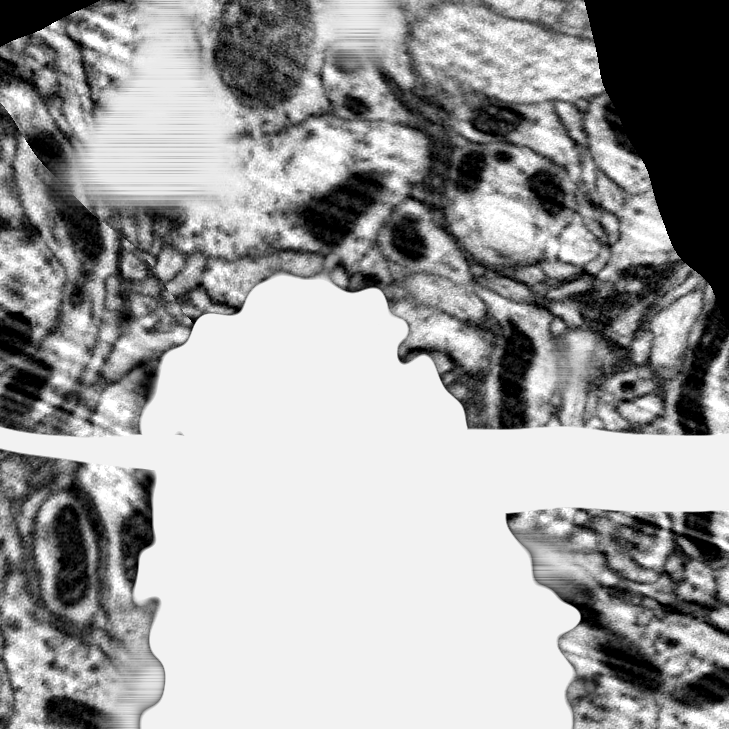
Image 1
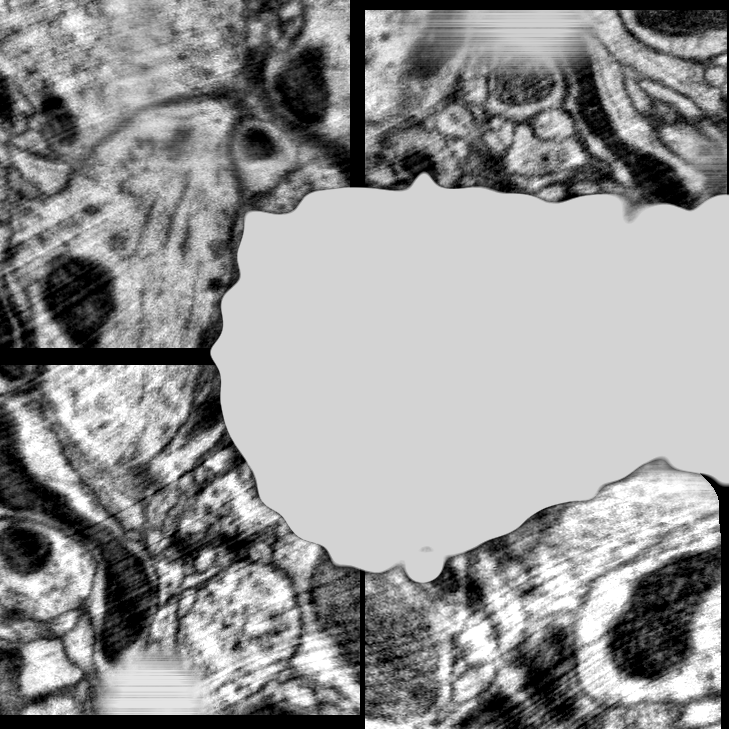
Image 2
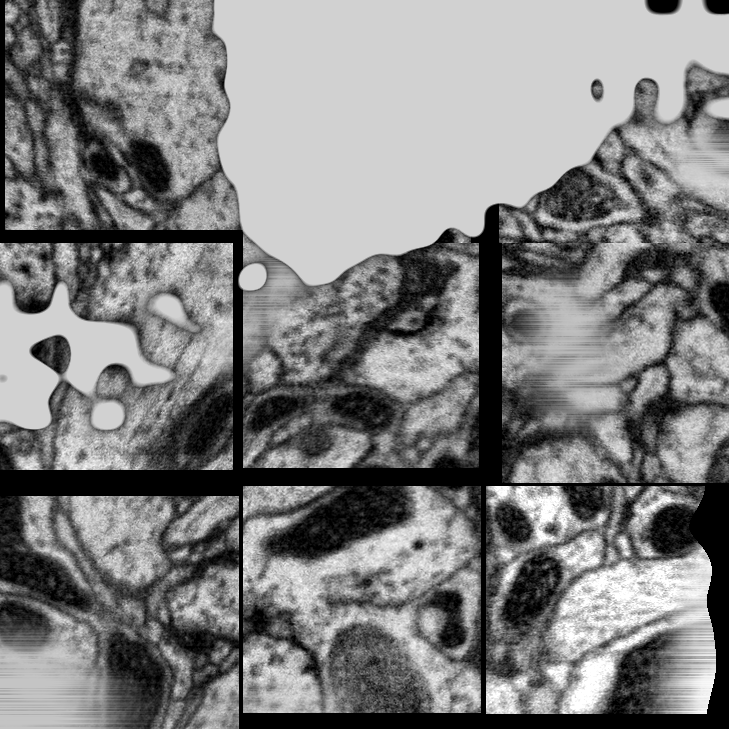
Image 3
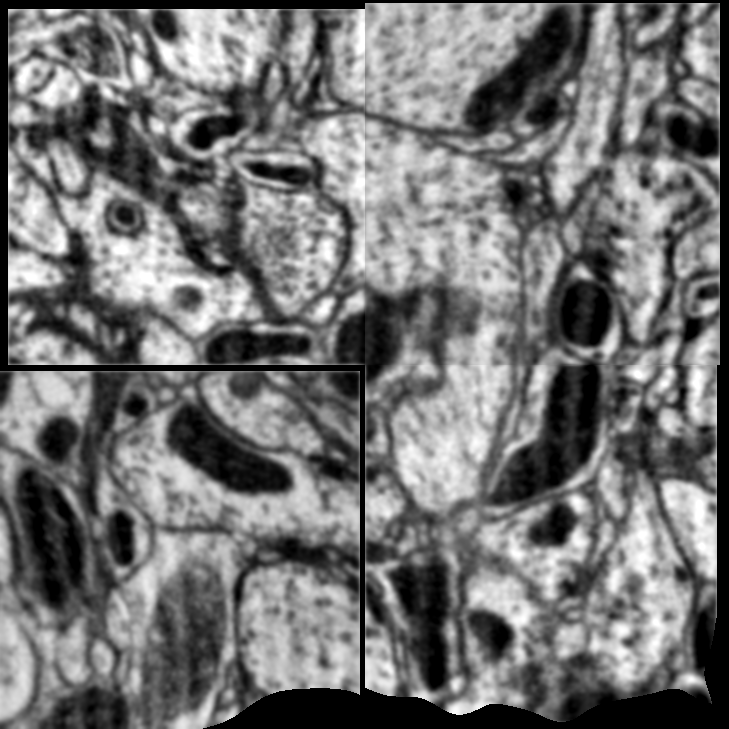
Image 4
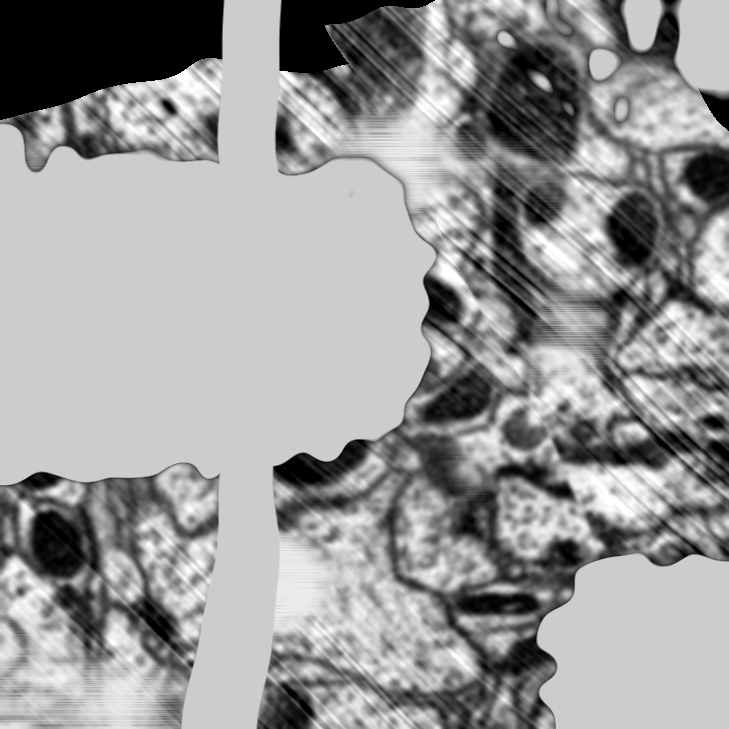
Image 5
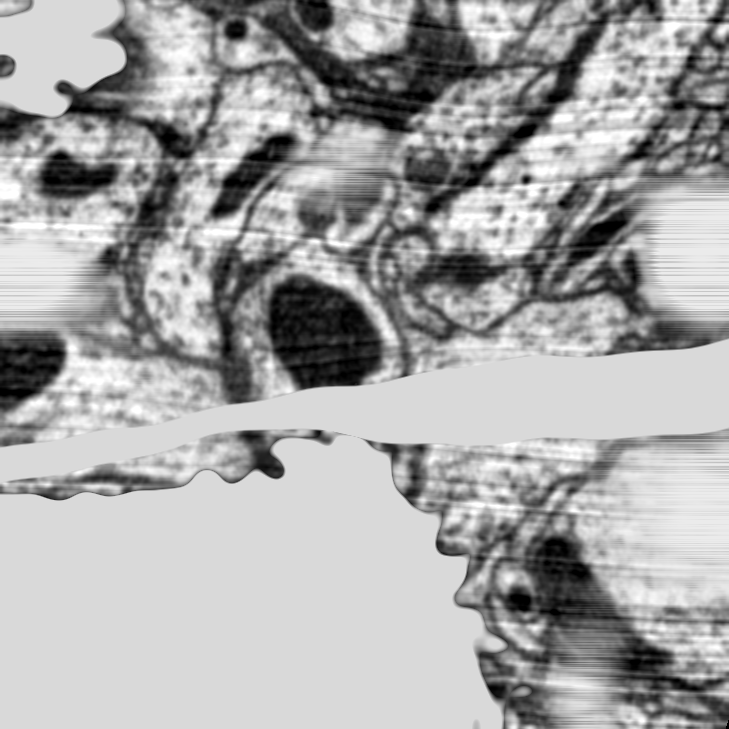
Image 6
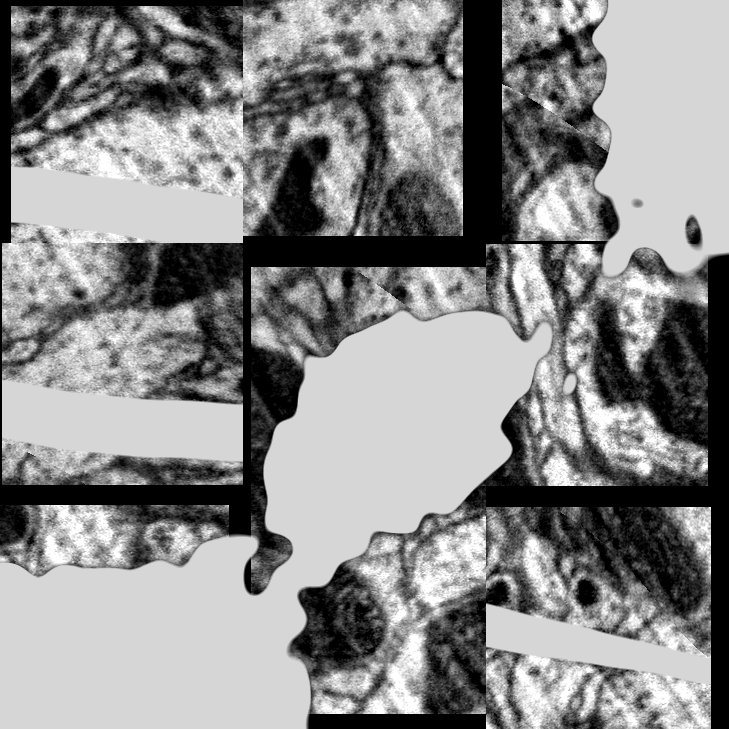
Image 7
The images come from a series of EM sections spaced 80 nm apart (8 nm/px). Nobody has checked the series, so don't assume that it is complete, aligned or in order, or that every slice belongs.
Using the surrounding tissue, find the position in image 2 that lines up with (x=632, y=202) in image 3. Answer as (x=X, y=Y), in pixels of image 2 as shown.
(x=567, y=80)

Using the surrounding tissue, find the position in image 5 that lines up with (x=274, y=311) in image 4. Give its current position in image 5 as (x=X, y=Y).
(x=446, y=444)

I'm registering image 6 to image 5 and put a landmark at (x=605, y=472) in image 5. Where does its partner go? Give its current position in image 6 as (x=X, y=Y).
(x=572, y=122)

